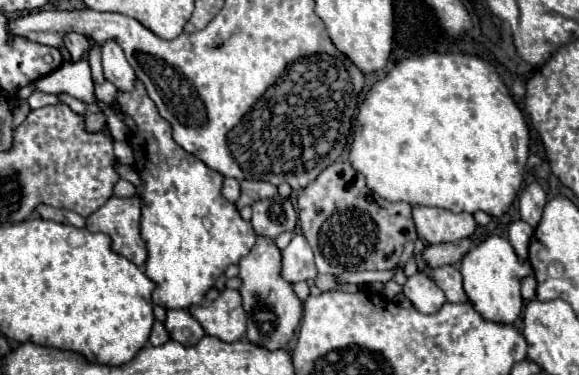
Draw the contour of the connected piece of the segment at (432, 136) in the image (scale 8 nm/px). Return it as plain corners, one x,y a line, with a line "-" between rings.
430,52
420,55
420,58
408,58
408,60
400,60
382,80
378,80
366,94
366,98
362,100
358,114
356,114
356,124
354,124
354,134
352,134
352,142
348,146
348,160
352,164
354,170
358,170
364,178
370,190
374,190
376,194
380,194
382,198
390,200
390,202
408,202
408,204
422,204
422,206
438,206
438,208
446,208
452,212
470,212
474,214
476,210
482,210
490,216
502,216
510,204
514,202
514,198
518,196
520,188
522,188
522,174
524,174
524,164
529,156
530,135
529,128
521,110
514,104
508,88
504,86
504,82
500,80
496,68
492,64
488,64
486,60
478,58
478,56
468,56
462,52

